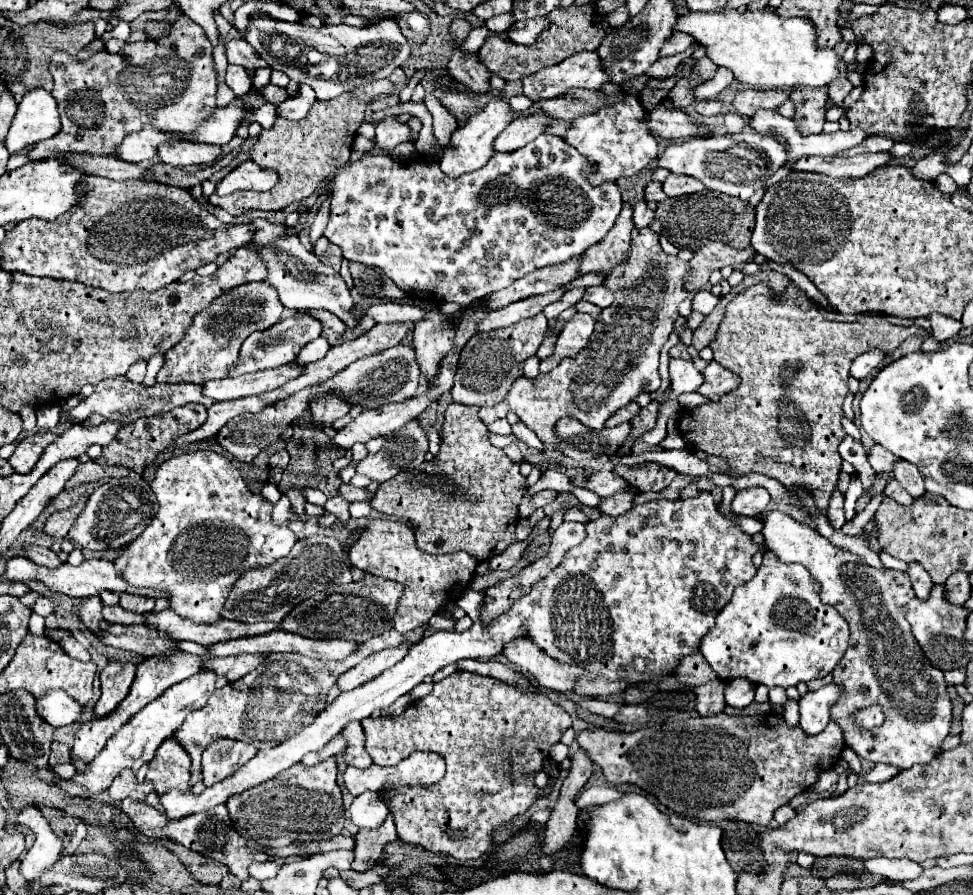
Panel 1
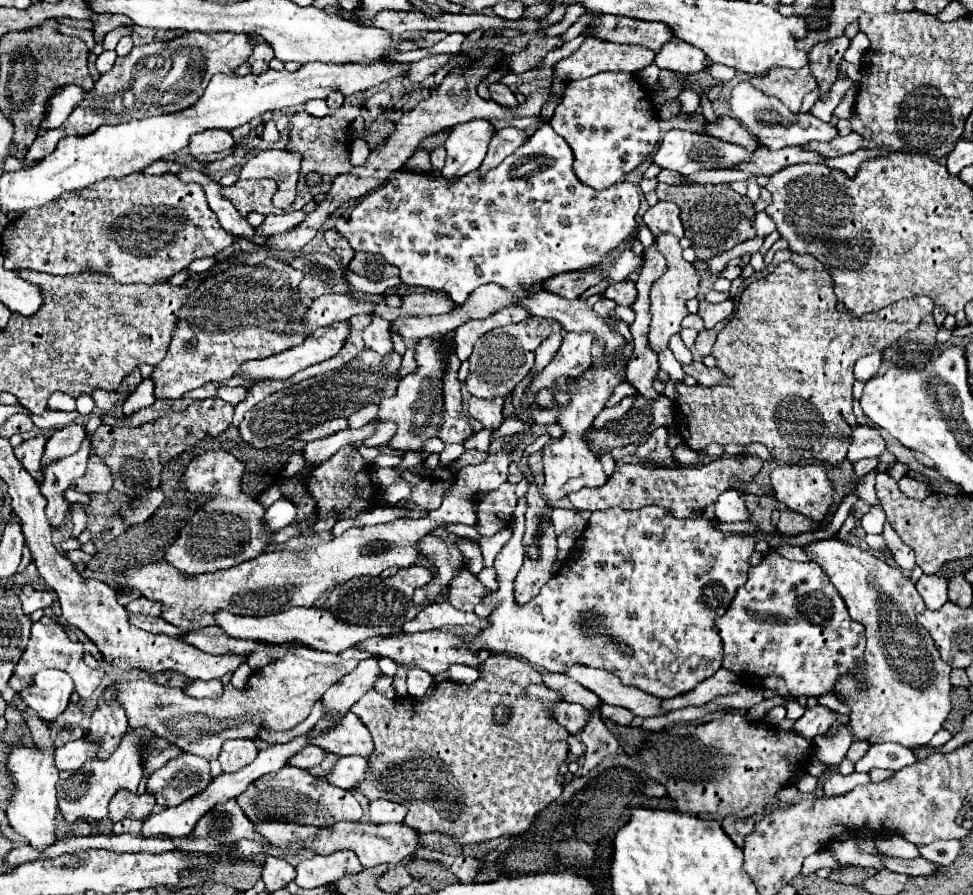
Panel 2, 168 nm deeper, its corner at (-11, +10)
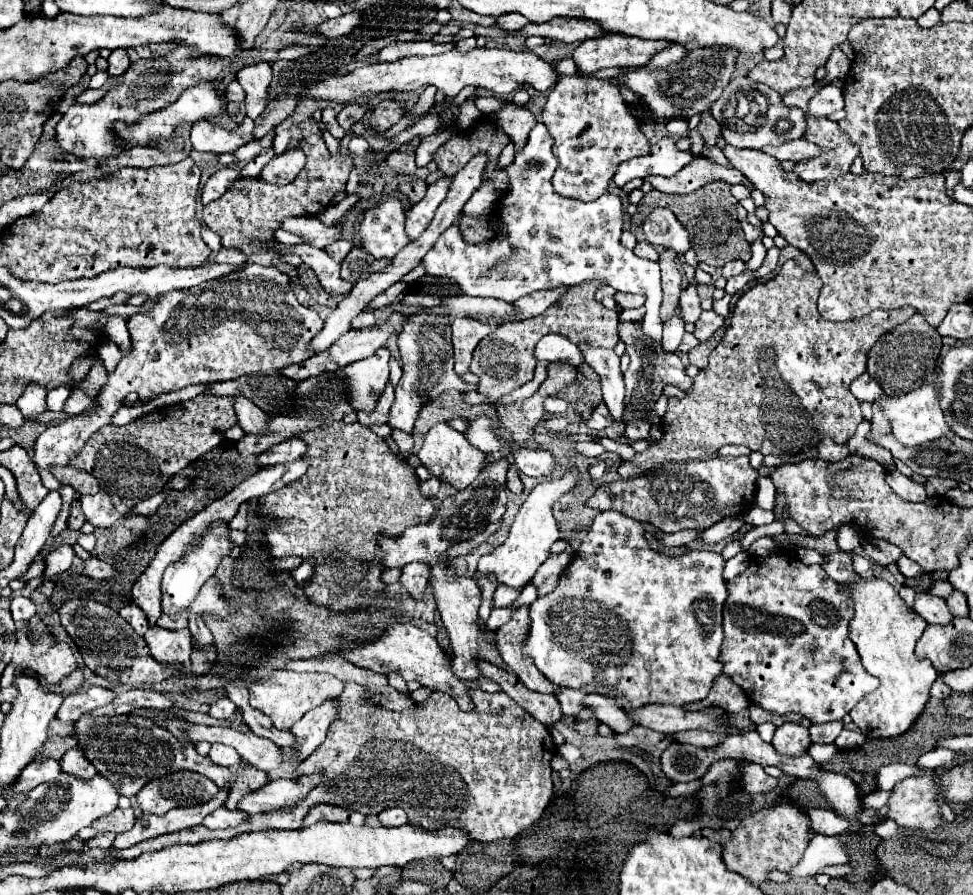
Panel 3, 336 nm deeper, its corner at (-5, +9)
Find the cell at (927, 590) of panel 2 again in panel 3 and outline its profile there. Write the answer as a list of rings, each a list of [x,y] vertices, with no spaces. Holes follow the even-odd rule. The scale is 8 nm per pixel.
[[[919,591],[915,595],[915,605],[913,609],[927,621],[927,623],[937,623],[937,625],[947,625],[953,615],[949,613],[947,605],[943,599],[937,599],[935,595],[929,595],[927,591]]]

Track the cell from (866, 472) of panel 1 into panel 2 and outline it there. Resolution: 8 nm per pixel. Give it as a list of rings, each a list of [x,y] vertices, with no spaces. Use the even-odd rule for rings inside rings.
[[[885,524],[885,528],[883,528],[883,538],[887,540],[889,548],[893,550],[895,562],[897,562],[901,568],[905,568],[905,570],[913,570],[913,568],[915,568],[915,554],[913,554],[913,550],[911,550],[909,546],[905,546],[905,544],[901,542],[901,538],[895,534],[895,530],[893,530],[891,526],[887,526],[887,524]]]

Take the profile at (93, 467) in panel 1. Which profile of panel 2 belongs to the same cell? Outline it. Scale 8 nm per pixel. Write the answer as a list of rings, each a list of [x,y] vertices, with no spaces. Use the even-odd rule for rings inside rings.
[[[91,456],[85,476],[71,482],[71,488],[77,492],[107,494],[111,490],[111,484],[113,484],[113,478],[111,478],[111,472],[107,470],[107,466],[103,466],[103,462],[97,456]]]

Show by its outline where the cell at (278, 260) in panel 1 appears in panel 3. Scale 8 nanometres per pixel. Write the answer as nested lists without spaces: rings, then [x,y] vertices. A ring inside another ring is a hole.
[[[381,347],[377,349],[371,357],[359,361],[359,363],[351,363],[347,367],[343,367],[341,371],[345,371],[347,375],[347,385],[349,385],[349,401],[353,403],[353,407],[359,411],[373,411],[375,401],[379,399],[379,395],[385,389],[385,383],[389,379],[389,349]]]

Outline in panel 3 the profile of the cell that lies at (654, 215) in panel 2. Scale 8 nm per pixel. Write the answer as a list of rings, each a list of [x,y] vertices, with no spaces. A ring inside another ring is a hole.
[[[657,207],[645,217],[643,233],[651,245],[671,247],[677,251],[677,255],[683,255],[691,247],[689,245],[689,233],[677,221],[673,211],[669,211],[665,207]]]

